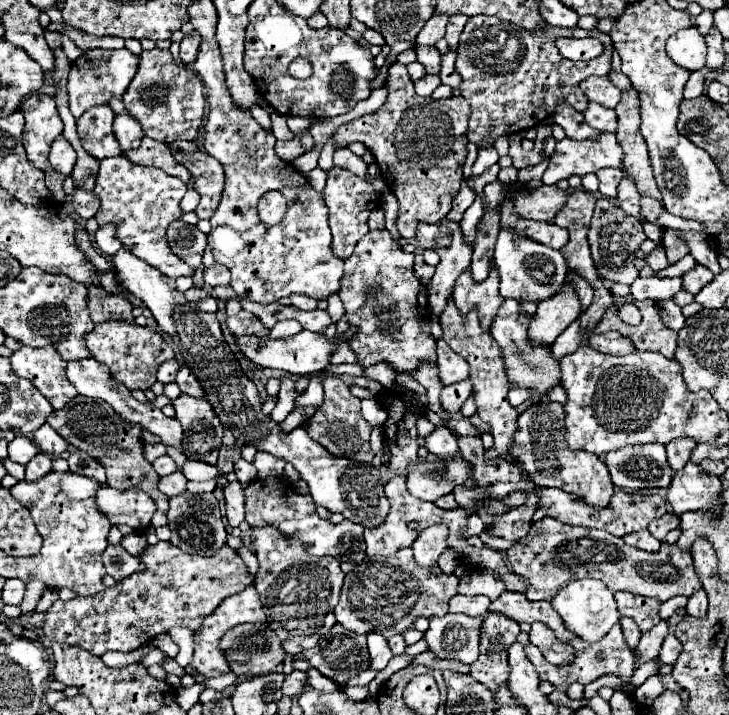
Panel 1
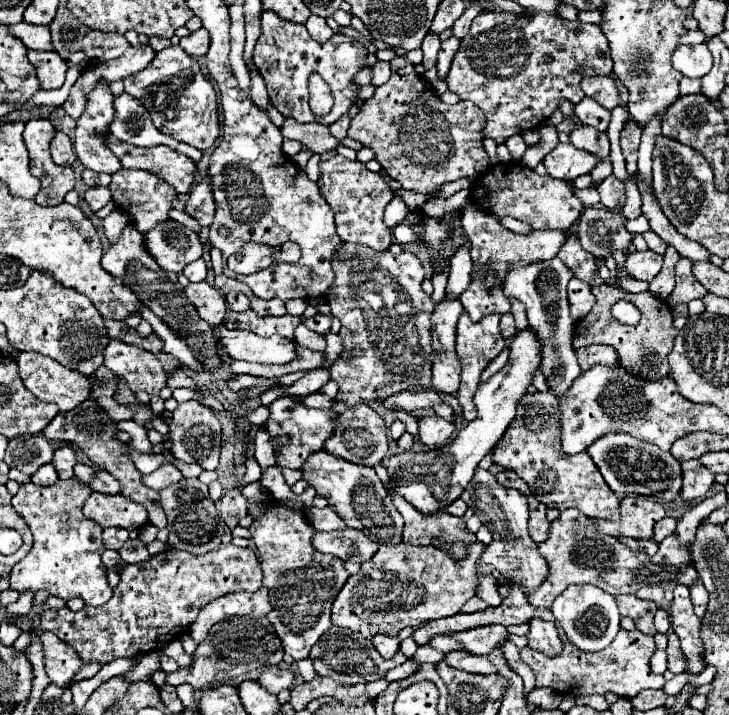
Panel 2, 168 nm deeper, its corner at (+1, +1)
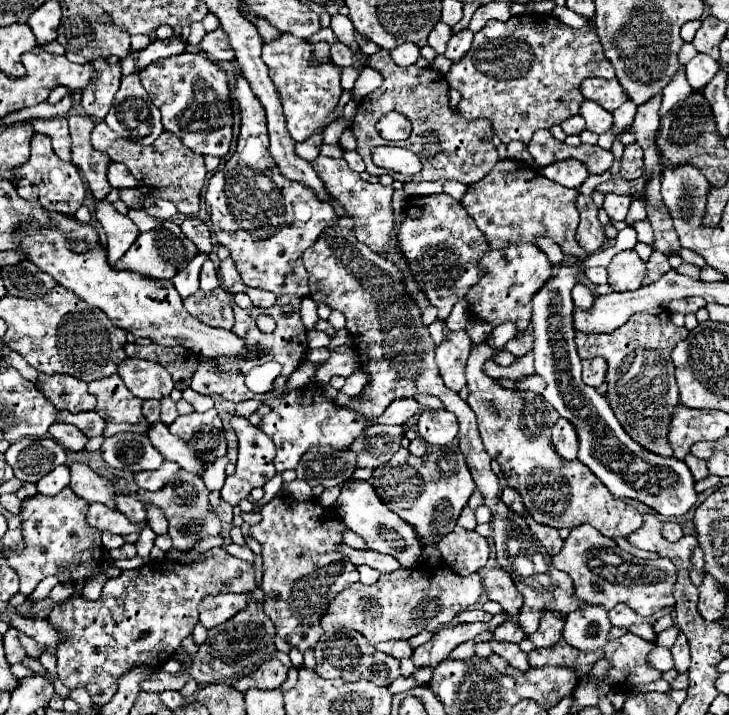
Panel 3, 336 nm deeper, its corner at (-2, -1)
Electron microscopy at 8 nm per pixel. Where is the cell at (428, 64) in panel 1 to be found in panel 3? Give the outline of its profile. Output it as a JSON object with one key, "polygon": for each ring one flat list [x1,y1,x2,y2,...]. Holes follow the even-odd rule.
{"polygon":[[440,21,440,23,436,23,436,27,432,29,432,33,430,33,430,37,428,37,428,45,430,45,438,55,442,55,442,53,446,51,446,43,448,43,450,35,452,35,450,27]]}

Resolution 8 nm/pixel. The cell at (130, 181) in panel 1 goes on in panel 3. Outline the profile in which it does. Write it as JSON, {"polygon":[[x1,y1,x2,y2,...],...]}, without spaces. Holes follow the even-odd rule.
{"polygon":[[206,259,204,265,202,265,202,271,200,271,200,289,204,289,204,291,212,291,212,289,216,289,218,285,220,285,220,283,218,283,214,265,212,265,210,259]]}

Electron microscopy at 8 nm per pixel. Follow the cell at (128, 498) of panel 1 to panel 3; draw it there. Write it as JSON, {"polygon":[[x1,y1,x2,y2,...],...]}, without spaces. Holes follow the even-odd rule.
{"polygon":[[90,503,86,521,92,527,96,527,98,531,116,533,122,537,126,537,130,533,140,533,140,525,132,525,132,521,128,521,128,517,124,517,124,513,120,513,118,509,100,505,100,503]]}

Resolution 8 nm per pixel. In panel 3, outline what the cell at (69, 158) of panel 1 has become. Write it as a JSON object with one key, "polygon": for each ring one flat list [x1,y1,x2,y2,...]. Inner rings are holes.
{"polygon":[[54,117,54,119,38,119,34,123,34,131,44,133,52,139,52,147,54,153,62,159,62,161,70,161,72,153,70,153,70,133,68,133,68,121,64,117]]}

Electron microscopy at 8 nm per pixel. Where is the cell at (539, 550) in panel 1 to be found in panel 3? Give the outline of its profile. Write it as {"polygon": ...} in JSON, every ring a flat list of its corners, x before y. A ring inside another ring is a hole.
{"polygon":[[590,523,570,529,562,551,552,557,552,565,572,577,576,599,586,603,600,603,606,609,612,609,616,603,626,603,640,615,654,615,662,607,674,607,676,603,672,589,678,569,670,559,660,557,654,561,640,561,640,557,632,557,630,553,622,551,614,539,604,537]]}

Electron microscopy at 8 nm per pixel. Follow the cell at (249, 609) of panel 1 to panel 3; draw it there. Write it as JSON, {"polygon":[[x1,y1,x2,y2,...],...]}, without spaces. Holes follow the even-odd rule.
{"polygon":[[258,587,250,593,220,593,220,595,208,595,200,603,200,623,206,629,212,629,230,617,234,617,238,611,244,611,250,601,256,601,264,605,268,595]]}

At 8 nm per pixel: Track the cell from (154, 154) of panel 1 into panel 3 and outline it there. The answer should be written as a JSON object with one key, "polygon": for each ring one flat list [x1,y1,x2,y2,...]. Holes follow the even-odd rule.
{"polygon":[[102,121,96,123,92,131,92,147,96,151,108,153,112,161,124,163,138,181,138,189,148,197,162,197,174,201,178,211,186,217,198,215,200,189,206,179,206,167,202,155,188,149,176,135,164,131,152,145,136,145,128,139,114,139,114,131]]}

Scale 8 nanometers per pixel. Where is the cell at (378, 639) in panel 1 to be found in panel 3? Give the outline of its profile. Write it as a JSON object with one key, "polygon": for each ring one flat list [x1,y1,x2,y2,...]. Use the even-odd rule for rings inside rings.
{"polygon":[[386,641,386,643,380,643,376,649,386,655,392,655,396,659,404,659,404,657,412,655,412,649,408,647,406,641]]}

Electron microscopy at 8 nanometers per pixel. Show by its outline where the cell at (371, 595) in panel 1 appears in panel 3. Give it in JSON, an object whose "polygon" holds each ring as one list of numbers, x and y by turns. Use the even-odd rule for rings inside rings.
{"polygon":[[434,565,428,567,428,571,420,569,420,567,412,567,412,569,398,569,396,573,382,573,378,577,378,581,374,585,362,585,362,583,354,583,352,587,340,591,334,601,330,603,326,615,322,617,322,627,324,631,330,629,354,629,358,633,362,633,372,645,378,645,380,641,392,641,392,639,408,639,420,631,438,631,440,627,448,625,460,611,468,609,470,605,474,605,480,595,484,591,484,583,482,583,482,575,470,573,470,575,458,575,454,571,450,571,448,567,442,565]]}

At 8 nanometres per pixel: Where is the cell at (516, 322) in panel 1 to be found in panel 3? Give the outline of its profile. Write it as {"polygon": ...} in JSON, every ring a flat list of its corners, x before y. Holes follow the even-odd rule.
{"polygon":[[506,321,504,325,496,325,496,329,492,329,492,333,488,335,486,341,488,341,492,347,496,347,496,349,504,349,506,341,514,339,516,335,518,335,516,325,512,325,512,321]]}

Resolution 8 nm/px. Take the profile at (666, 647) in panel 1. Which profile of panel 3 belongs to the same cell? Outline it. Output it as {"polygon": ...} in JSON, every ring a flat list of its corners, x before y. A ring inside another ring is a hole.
{"polygon":[[682,633,678,635,674,647,672,647,672,655,674,655,674,667,678,673,684,673,690,665,690,651,688,651,688,641,682,637]]}

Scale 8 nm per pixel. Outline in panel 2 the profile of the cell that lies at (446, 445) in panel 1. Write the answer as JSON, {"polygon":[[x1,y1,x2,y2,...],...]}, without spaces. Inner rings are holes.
{"polygon":[[425,415,417,423,419,423,419,439,429,449,443,447,445,443,451,441,455,433,455,423,437,415]]}

